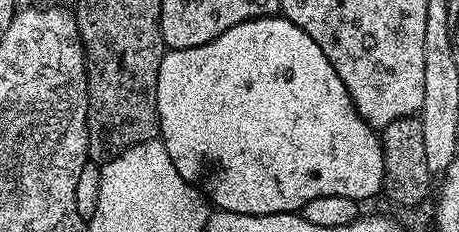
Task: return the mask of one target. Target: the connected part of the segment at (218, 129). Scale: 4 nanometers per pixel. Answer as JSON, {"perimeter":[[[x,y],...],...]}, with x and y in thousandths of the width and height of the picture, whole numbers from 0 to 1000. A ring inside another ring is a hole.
{"perimeter":[[[590,69],[551,78],[532,103],[514,103],[514,121],[497,121],[471,172],[453,172],[453,190],[436,190],[418,207],[390,216],[364,211],[344,297],[344,569],[357,638],[366,638],[366,672],[375,672],[375,707],[383,707],[383,741],[401,759],[410,793],[418,793],[475,905],[523,914],[525,922],[636,922],[656,914],[671,862],[691,862],[695,845],[758,845],[780,875],[795,875],[795,853],[815,853],[834,832],[837,655],[826,565],[802,539],[776,483],[776,448],[767,448],[767,414],[758,414],[758,379],[749,379],[749,345],[723,293],[715,241],[697,224],[697,190],[625,78]]]}

